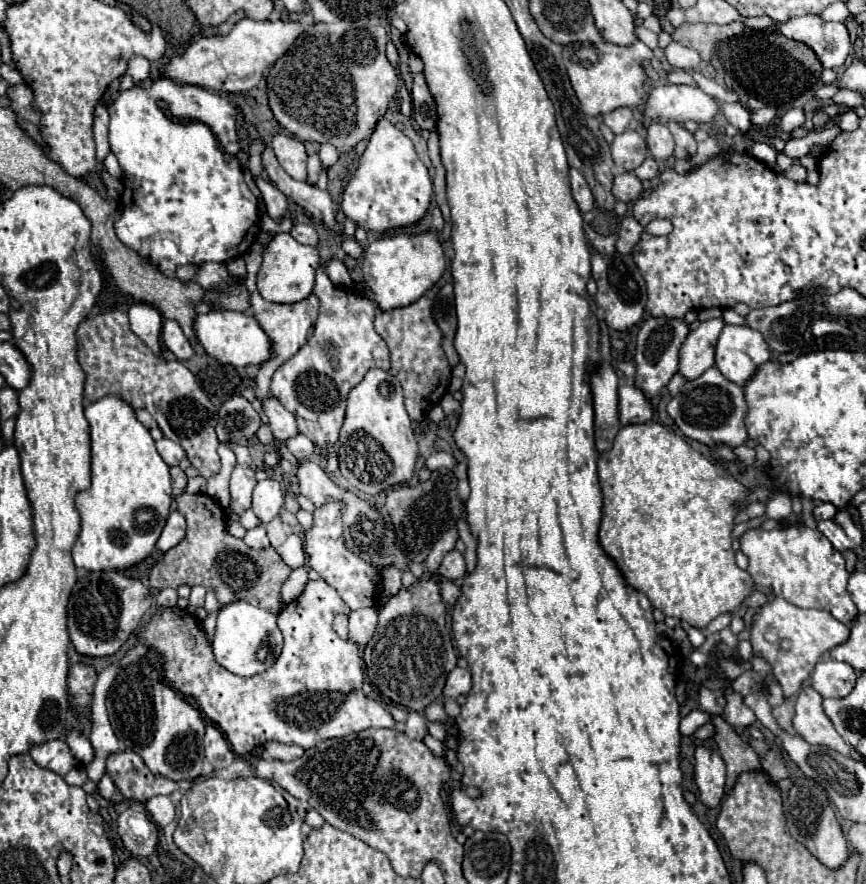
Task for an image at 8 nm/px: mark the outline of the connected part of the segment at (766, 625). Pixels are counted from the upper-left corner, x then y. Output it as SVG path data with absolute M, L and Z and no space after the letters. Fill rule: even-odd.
M775 598L773 602L761 606L761 610L755 614L749 640L753 644L753 650L773 666L773 676L781 684L785 698L791 698L811 676L813 666L819 662L819 658L835 646L847 642L847 638L849 628L843 622L835 620L827 610L799 608L785 598Z

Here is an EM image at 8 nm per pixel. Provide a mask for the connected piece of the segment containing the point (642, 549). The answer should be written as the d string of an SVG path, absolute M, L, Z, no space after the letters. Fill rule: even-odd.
M645 422L619 430L613 446L599 454L597 472L603 492L599 544L617 564L625 582L643 592L653 608L701 630L713 618L739 608L753 592L749 572L737 568L735 552L731 550L731 530L737 514L733 502L745 498L747 490L721 466L705 460L669 427L659 422Z

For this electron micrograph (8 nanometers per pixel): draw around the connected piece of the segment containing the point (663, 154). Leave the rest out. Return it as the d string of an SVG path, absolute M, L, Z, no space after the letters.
M651 124L647 128L647 148L655 160L659 160L659 162L669 160L675 150L673 136L671 136L669 128L663 124Z

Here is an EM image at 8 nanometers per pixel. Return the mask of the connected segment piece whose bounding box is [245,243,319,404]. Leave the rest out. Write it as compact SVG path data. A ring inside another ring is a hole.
M255 243L251 246L251 250L245 254L245 262L247 262L247 278L245 278L245 286L251 294L251 314L253 318L259 322L259 326L267 332L267 336L271 338L273 342L273 358L265 364L261 364L259 368L259 374L257 374L257 388L255 388L255 396L257 400L263 404L265 398L269 396L269 382L271 382L271 376L273 372L285 362L289 360L311 336L313 336L313 326L315 326L315 320L317 320L317 312L319 312L319 300L311 294L309 298L301 300L301 302L295 302L295 304L275 304L275 302L267 302L259 296L259 292L256 286L257 274L262 264L262 253L264 246L260 243Z

